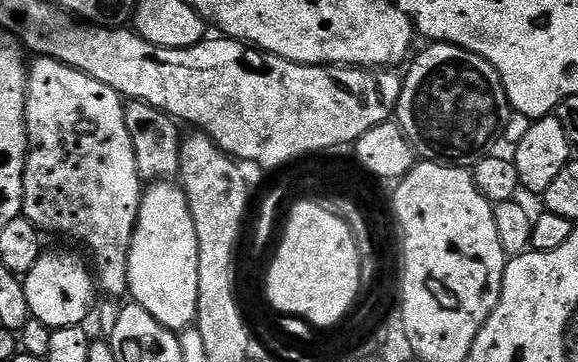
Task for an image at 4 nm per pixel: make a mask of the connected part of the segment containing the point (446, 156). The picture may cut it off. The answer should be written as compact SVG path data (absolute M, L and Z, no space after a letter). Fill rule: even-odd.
M430 42L427 47L427 50L413 55L414 63L412 58L409 63L410 71L402 78L396 121L404 136L408 136L419 159L447 164L469 163L499 137L501 130L498 129L506 118L506 110L508 114L511 109L510 101L506 99L506 89L496 68L492 68L492 64L488 64L488 60L484 60L476 52L468 52L450 42Z

